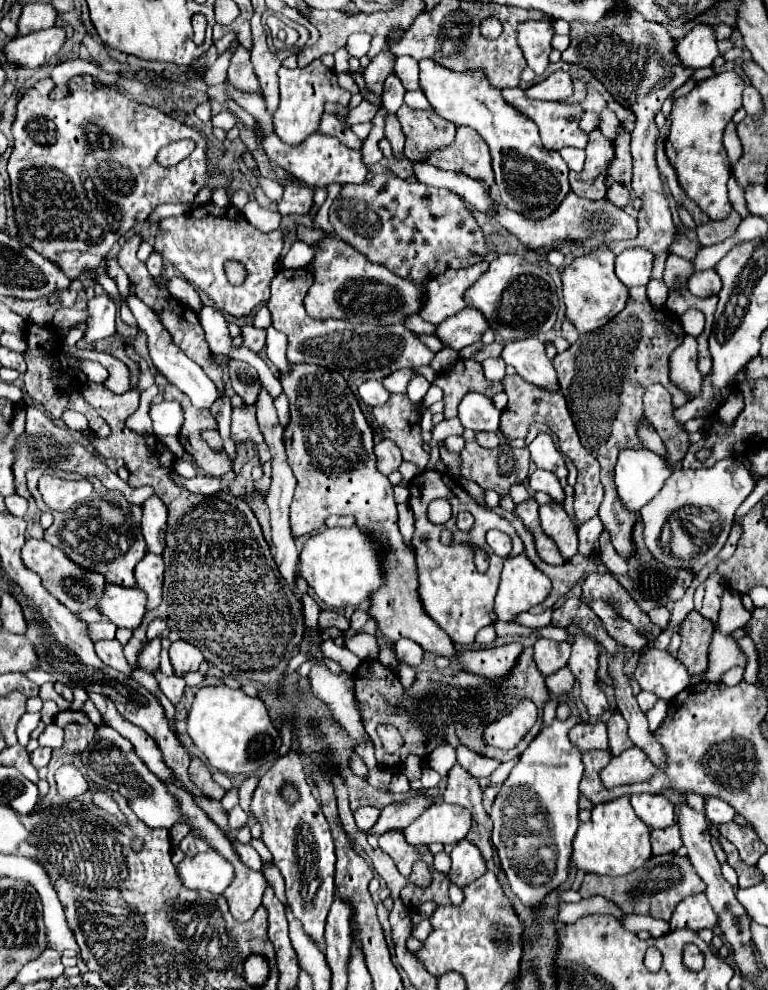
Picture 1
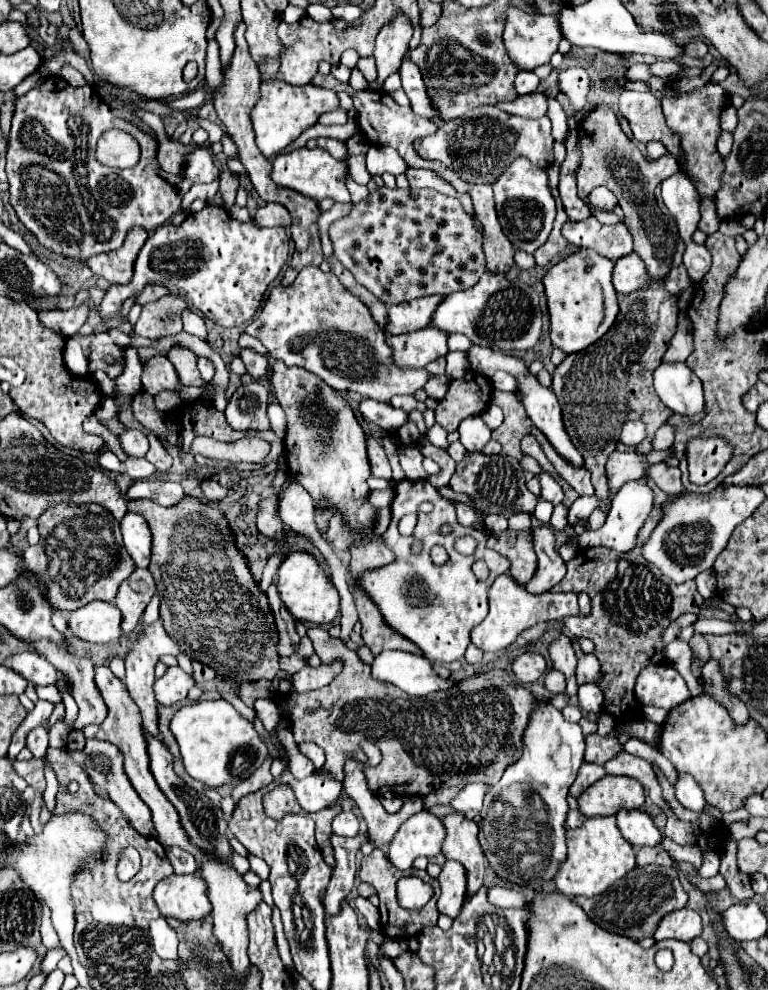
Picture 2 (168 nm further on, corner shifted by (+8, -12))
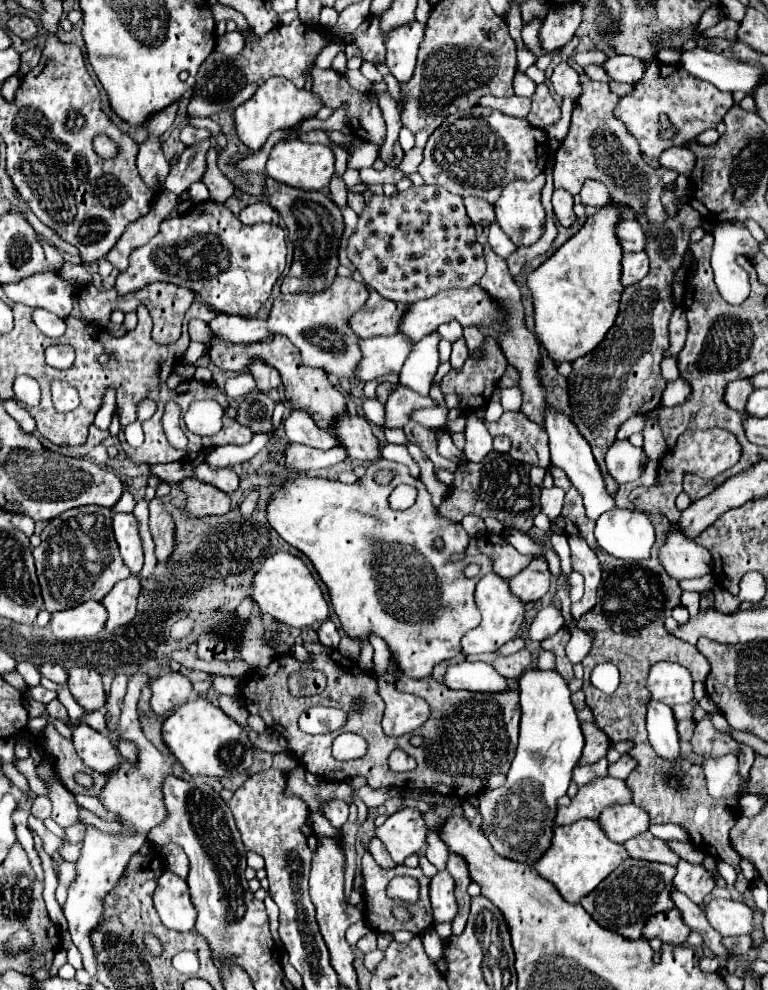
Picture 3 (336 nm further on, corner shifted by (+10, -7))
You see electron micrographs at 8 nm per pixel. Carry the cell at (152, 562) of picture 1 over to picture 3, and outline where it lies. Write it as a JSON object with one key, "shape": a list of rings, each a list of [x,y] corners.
{"shape":[[[130,574],[126,580],[120,580],[106,594],[106,600],[102,600],[102,604],[108,610],[106,630],[114,630],[132,620],[132,616],[136,614],[138,592],[140,592],[140,580],[136,574]]]}

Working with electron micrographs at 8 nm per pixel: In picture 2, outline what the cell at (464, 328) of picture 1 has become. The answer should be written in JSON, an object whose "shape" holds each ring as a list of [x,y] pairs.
{"shape":[[[434,327],[408,335],[394,335],[386,341],[392,349],[392,361],[402,369],[422,369],[436,357],[448,353],[448,333]]]}

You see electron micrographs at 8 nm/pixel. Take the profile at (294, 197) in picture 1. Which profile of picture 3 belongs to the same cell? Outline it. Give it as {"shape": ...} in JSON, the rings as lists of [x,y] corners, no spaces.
{"shape":[[[256,202],[256,204],[246,206],[246,208],[240,212],[240,220],[242,220],[244,224],[248,224],[248,226],[258,224],[258,222],[278,224],[278,222],[280,222],[280,214],[278,214],[278,210],[274,210],[268,202]]]}

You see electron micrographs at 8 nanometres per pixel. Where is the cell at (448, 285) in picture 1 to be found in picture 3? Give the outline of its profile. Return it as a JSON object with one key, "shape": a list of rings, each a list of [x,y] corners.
{"shape":[[[370,292],[368,302],[350,318],[350,326],[360,338],[392,336],[400,328],[400,320],[410,310],[410,304],[392,302],[382,298],[378,292]]]}

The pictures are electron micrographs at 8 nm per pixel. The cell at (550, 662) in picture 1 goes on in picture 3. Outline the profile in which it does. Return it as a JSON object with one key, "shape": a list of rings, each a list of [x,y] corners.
{"shape":[[[520,650],[512,656],[506,656],[506,658],[496,658],[494,653],[484,653],[478,655],[466,656],[468,661],[484,661],[492,662],[494,668],[508,680],[518,680],[526,670],[530,670],[532,662],[534,662],[534,656],[528,652],[528,650]]]}

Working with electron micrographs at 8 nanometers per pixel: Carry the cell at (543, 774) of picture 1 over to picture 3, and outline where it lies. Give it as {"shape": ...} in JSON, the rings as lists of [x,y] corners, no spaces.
{"shape":[[[530,670],[522,680],[518,682],[520,688],[520,706],[522,706],[522,720],[520,720],[520,742],[516,756],[512,760],[512,766],[506,774],[504,786],[496,790],[486,790],[478,796],[480,800],[480,816],[482,834],[490,840],[490,846],[496,854],[530,864],[534,864],[544,856],[544,852],[552,844],[554,836],[554,818],[556,818],[556,800],[566,794],[568,784],[572,780],[572,770],[578,764],[584,748],[584,736],[580,730],[580,722],[576,718],[576,710],[570,704],[570,690],[568,684],[558,676],[556,670],[544,672],[544,670]]]}

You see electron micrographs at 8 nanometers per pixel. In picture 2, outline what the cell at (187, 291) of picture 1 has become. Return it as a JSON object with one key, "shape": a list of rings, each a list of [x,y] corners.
{"shape":[[[186,311],[184,315],[182,315],[182,321],[184,321],[184,331],[186,333],[190,333],[190,335],[196,335],[196,337],[200,337],[202,341],[206,341],[206,325],[204,325],[204,319],[200,317],[200,315],[196,315],[196,313],[192,313],[192,311]]]}

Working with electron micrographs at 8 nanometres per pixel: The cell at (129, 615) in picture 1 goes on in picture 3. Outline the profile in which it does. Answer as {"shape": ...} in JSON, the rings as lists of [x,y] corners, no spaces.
{"shape":[[[82,602],[76,608],[54,612],[50,628],[60,640],[92,638],[106,626],[106,608],[102,602]]]}

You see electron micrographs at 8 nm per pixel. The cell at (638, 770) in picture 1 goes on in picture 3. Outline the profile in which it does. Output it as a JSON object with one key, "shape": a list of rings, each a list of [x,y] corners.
{"shape":[[[612,776],[596,778],[578,790],[570,806],[558,810],[556,824],[574,824],[582,818],[598,818],[604,808],[630,802],[632,792],[624,780]]]}

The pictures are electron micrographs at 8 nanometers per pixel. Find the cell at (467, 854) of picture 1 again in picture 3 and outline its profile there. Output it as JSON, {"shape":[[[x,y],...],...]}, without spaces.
{"shape":[[[440,870],[430,880],[430,900],[432,900],[432,912],[434,922],[452,922],[456,916],[456,898],[454,898],[454,878]]]}

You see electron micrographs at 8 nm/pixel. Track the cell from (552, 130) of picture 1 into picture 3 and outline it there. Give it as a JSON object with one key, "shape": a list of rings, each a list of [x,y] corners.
{"shape":[[[476,108],[470,116],[464,116],[464,114],[448,116],[448,120],[434,130],[434,134],[426,142],[424,160],[418,166],[418,172],[426,184],[442,186],[458,196],[470,196],[470,194],[480,196],[494,204],[500,196],[500,190],[508,182],[520,180],[520,178],[532,180],[534,176],[544,172],[548,164],[548,156],[550,156],[550,142],[542,128],[532,126],[526,118],[514,118],[496,110],[486,112],[484,108]]]}

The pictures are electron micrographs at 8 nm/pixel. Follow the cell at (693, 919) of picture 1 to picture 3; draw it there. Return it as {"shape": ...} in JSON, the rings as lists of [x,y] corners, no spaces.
{"shape":[[[678,908],[658,912],[652,916],[644,926],[644,938],[660,938],[668,944],[684,944],[690,934],[690,928],[682,920],[682,914]]]}

